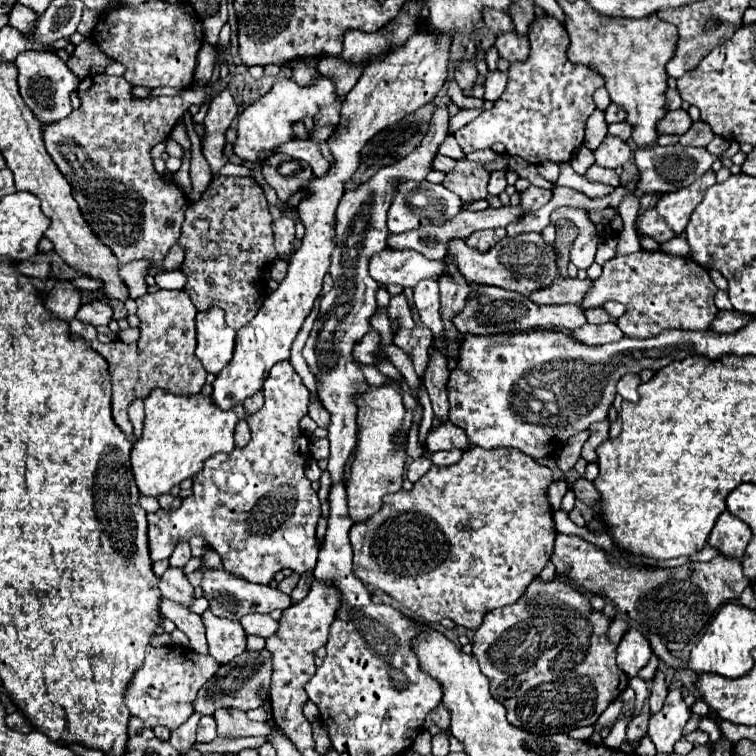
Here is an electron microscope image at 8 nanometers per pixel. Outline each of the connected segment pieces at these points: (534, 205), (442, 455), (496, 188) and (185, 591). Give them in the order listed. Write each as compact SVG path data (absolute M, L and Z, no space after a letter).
M530 186L528 190L522 192L522 208L524 212L536 212L538 208L542 208L548 200L552 200L554 192L552 190L546 190L546 188L536 188L536 186Z
M454 448L454 450L448 450L448 452L436 452L436 454L430 454L430 460L438 466L450 466L450 464L456 464L460 458L462 458L464 452L460 452L460 448Z
M494 171L490 174L487 191L492 195L499 195L507 186L506 171Z
M168 568L160 580L162 596L190 608L194 602L194 586L188 582L186 574L180 568Z

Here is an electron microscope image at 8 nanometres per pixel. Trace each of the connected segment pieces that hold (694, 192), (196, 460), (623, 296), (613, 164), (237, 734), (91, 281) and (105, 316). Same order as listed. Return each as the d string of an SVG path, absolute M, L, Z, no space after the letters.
M708 170L702 178L698 178L694 184L680 188L678 192L664 194L660 202L656 204L656 212L666 220L666 224L672 228L676 236L684 234L684 228L690 220L690 214L694 208L702 202L704 192L716 182L716 174Z
M154 390L148 398L144 398L144 428L140 440L132 442L130 452L130 464L134 472L136 486L140 494L144 496L162 496L172 490L172 486L178 486L186 478L194 478L202 470L202 462L216 452L232 452L234 450L234 426L238 422L234 410L224 412L216 408L210 400L210 396L194 394L194 396L174 396L164 390Z
M636 252L628 256L618 256L608 260L602 266L602 276L594 280L594 286L588 290L588 294L582 300L582 308L602 306L606 300L616 300L626 306L624 316L618 318L618 328L630 336L630 338L652 338L668 328L680 328L680 330L710 330L712 320L718 316L718 308L714 304L716 286L710 280L710 274L704 266L696 264L692 258L678 258L664 252Z
M606 136L604 142L594 150L594 158L596 164L602 168L618 168L622 164L626 164L632 156L632 150L626 142L622 142L616 136Z
M220 708L214 712L220 738L244 738L256 734L268 734L270 728L262 722L252 722L244 712L236 708Z
M76 276L72 280L68 280L74 288L78 288L80 292L88 292L88 290L100 290L100 280L96 278L90 278L90 276Z
M94 300L94 302L88 302L88 304L84 304L80 310L78 310L78 314L76 314L76 318L80 318L84 324L92 324L92 326L108 326L108 322L110 322L110 318L112 318L112 308L108 306L108 302L106 300Z

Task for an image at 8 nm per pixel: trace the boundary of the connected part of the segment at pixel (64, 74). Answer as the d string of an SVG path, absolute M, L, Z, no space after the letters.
M28 50L22 52L16 58L16 68L18 68L18 86L20 86L20 94L24 98L24 102L28 104L28 108L36 114L36 118L42 124L66 118L72 112L70 106L70 90L76 90L78 86L78 76L66 66L66 62L62 62L56 52L52 50Z

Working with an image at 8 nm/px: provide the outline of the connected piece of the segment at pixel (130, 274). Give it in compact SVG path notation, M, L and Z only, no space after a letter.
M134 260L134 262L128 262L124 266L120 266L120 276L124 280L128 280L128 290L130 290L130 298L138 298L138 296L144 296L146 294L146 274L148 270L152 268L152 262L146 262L146 260Z

